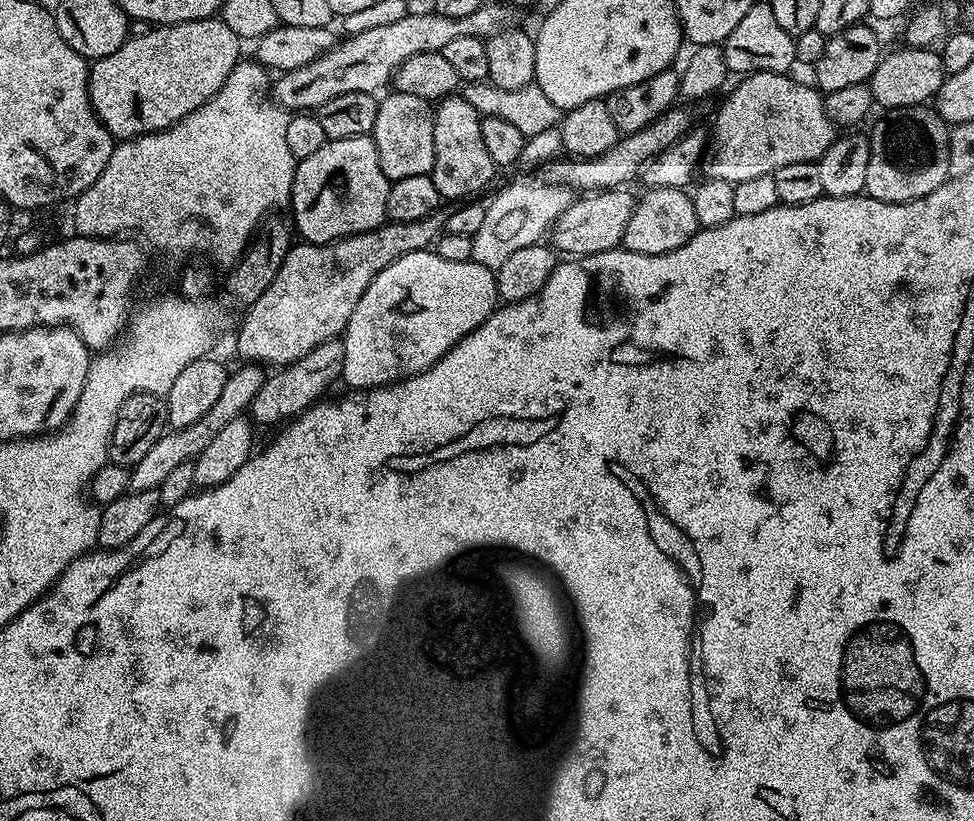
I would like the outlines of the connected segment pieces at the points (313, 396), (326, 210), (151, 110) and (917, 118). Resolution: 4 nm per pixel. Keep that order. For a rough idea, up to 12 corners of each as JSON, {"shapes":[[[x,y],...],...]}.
{"shapes":[[[339,339],[277,367],[249,406],[285,423],[341,379]],[[371,135],[297,163],[295,231],[333,244],[388,220]],[[219,18],[152,26],[88,74],[120,142],[174,126],[242,59]],[[935,107],[893,108],[870,131],[864,192],[908,204],[949,179]]]}

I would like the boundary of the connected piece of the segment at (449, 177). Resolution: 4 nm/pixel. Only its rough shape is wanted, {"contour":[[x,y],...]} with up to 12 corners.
{"contour":[[460,94],[435,105],[430,175],[464,202],[498,175],[481,114]]}

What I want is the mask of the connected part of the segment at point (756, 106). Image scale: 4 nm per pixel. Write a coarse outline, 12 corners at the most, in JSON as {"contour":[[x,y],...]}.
{"contour":[[754,72],[724,100],[702,172],[731,184],[819,162],[825,97]]}

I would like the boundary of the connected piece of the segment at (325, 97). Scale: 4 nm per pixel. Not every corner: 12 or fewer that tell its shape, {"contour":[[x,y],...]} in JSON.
{"contour":[[513,9],[431,12],[341,39],[277,75],[271,99],[308,114],[379,93],[406,58],[511,29]]}

